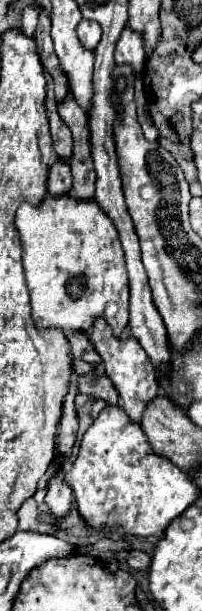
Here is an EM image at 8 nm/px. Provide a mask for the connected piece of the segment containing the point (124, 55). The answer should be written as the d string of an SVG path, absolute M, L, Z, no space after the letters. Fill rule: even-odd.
M124 28L122 36L116 44L116 52L114 52L116 64L118 66L132 66L134 72L142 72L144 64L146 64L146 48L144 48L144 36L140 36L140 32L132 30L132 28Z

